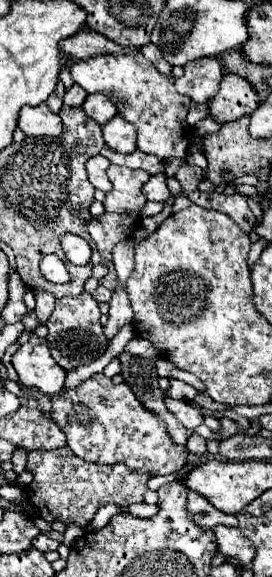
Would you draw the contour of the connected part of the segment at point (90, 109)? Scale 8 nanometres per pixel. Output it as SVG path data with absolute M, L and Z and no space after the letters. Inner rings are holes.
M89 94L85 98L83 110L95 122L105 124L105 122L109 122L117 114L117 104L109 96L105 96L105 94Z

